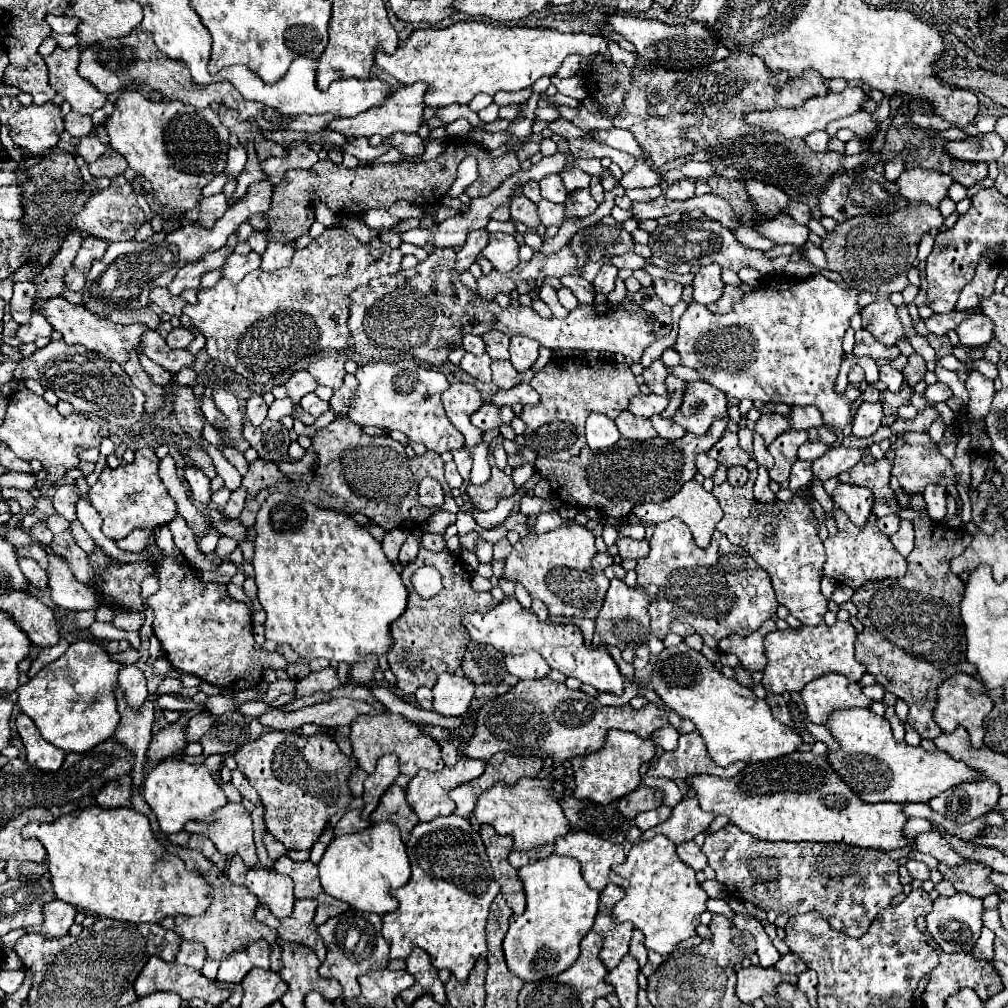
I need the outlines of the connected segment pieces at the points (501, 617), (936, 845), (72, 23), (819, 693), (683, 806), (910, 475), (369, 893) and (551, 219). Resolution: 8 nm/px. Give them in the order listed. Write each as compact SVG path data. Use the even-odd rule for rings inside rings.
M505 598L489 612L465 614L461 622L467 628L467 632L471 634L471 638L479 644L491 644L493 648L501 650L503 654L525 654L529 650L535 650L547 660L547 664L553 670L559 670L565 676L573 676L583 684L591 684L599 692L611 692L617 696L623 694L625 680L605 646L595 648L595 650L587 648L583 642L583 634L577 626L543 624L543 622L539 622L539 618L533 612L523 610L515 598Z
M937 830L917 834L917 836L913 838L913 848L915 848L917 852L925 852L925 854L935 856L939 862L943 862L943 864L947 864L947 866L957 866L957 864L965 862L965 858L961 858L961 856L943 840L943 836L941 836Z
M49 16L49 18L47 18L47 24L49 24L51 30L57 32L57 34L61 34L61 32L65 32L65 34L75 34L75 30L79 28L81 20L79 20L79 18L69 18L69 16Z
M825 674L815 678L801 690L801 700L809 720L815 724L825 724L827 714L833 710L855 706L869 708L873 702L861 694L861 686L857 682L849 682L841 674Z
M687 794L675 808L673 808L673 814L667 822L659 824L657 828L653 830L647 830L643 832L641 840L649 840L653 838L655 834L665 834L669 836L675 844L681 844L681 842L687 842L687 840L693 840L699 832L705 832L705 828L709 826L709 822L713 820L715 816L709 814L709 812L701 812L699 806L697 806L697 800Z
M903 444L901 448L895 450L895 462L891 468L891 490L895 492L901 508L911 508L911 498L913 494L923 494L927 484L937 484L937 486L955 486L957 474L953 470L953 464L939 452L937 444L933 446L911 446Z
M373 822L363 832L333 838L319 862L321 886L329 896L343 900L361 912L377 912L381 916L397 908L391 890L407 884L409 876L411 868L405 844L397 826L391 822Z
M541 200L539 206L537 206L537 212L539 212L539 220L545 228L549 226L561 226L567 216L565 216L565 206L563 204L553 204L549 200Z

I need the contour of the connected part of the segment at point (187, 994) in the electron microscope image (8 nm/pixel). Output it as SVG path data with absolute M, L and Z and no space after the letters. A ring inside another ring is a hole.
M151 956L135 980L135 992L137 996L147 996L157 990L175 992L187 1002L201 998L213 1006L219 1006L229 996L229 990L219 990L215 982L201 976L199 970L189 970L177 962L167 964L159 956Z

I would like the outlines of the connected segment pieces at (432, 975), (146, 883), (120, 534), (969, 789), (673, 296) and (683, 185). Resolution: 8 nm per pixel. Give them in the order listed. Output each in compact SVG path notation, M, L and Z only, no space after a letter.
M415 948L411 952L411 956L405 960L407 964L407 972L415 976L415 984L407 990L401 992L401 998L407 1006L411 1006L419 996L423 994L431 994L439 1004L445 1004L445 990L443 990L443 982L437 976L437 968L431 964L429 954L425 954L425 950Z
M87 806L77 812L63 814L55 822L41 824L31 822L21 830L23 838L39 838L47 850L49 874L53 882L55 896L67 904L73 904L85 912L99 914L105 918L125 920L125 922L161 922L165 916L177 914L203 914L209 906L211 888L197 870L187 870L185 862L177 856L167 854L167 850L155 840L149 820L135 812L133 808L101 808Z
M139 448L135 452L135 462L119 466L115 470L105 468L99 476L99 480L89 488L89 502L97 508L97 512L103 518L101 532L111 538L119 540L129 536L135 528L147 528L155 530L163 524L169 524L175 514L175 502L169 498L169 492L165 490L165 484L159 478L157 472L159 458L155 456L153 448Z
M993 780L963 782L931 798L927 804L947 820L971 822L985 812L991 812L999 800L999 786Z
M655 278L653 280L653 288L657 292L657 296L667 304L667 306L675 306L681 300L681 290L683 286L675 280L665 280L665 278Z
M679 180L679 182L673 182L663 192L663 196L669 198L669 200L687 200L687 198L693 196L693 190L695 190L695 182L693 180Z

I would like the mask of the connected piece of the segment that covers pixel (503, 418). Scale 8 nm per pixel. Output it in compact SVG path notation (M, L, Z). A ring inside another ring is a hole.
M485 402L475 414L471 414L471 424L483 432L489 432L489 430L499 428L501 424L509 424L513 416L515 414L509 406L493 406Z

